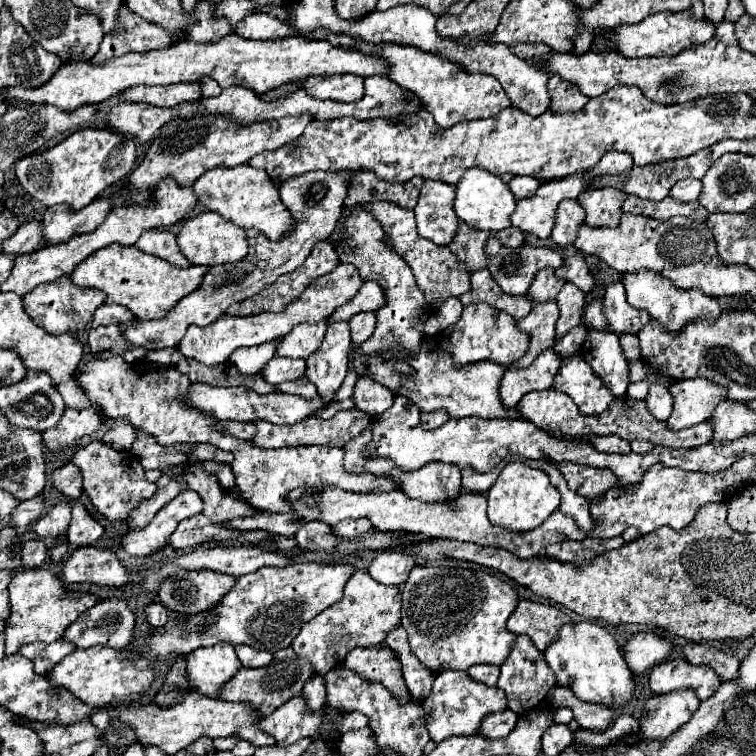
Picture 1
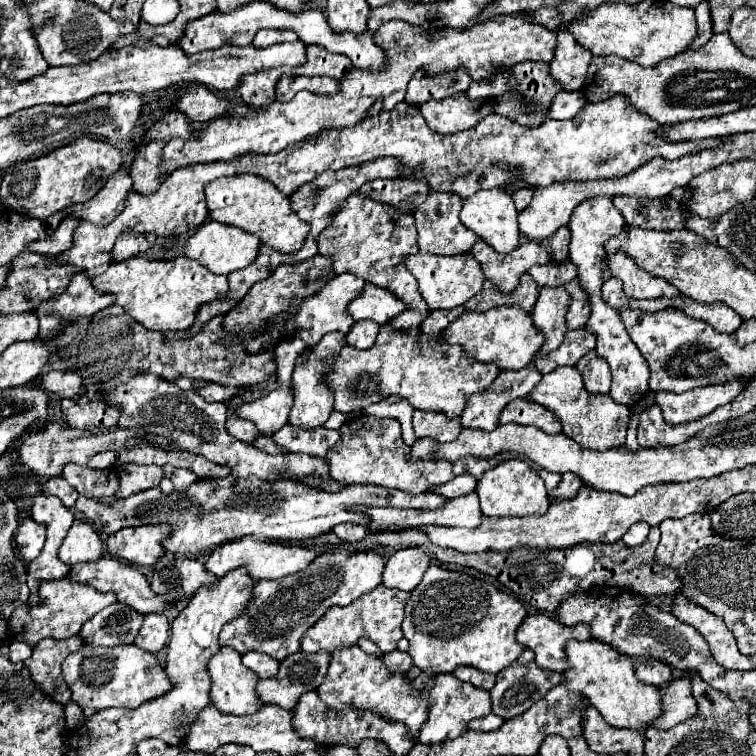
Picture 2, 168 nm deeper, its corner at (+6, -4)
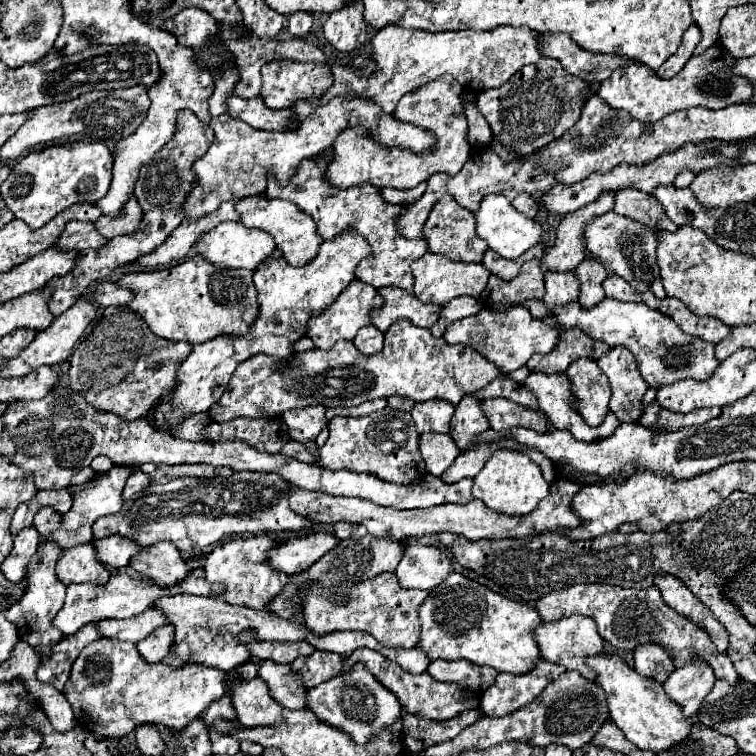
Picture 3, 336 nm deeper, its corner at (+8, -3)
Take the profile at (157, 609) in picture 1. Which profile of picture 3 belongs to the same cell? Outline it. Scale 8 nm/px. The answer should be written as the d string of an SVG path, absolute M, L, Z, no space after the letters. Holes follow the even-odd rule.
M166 625L156 629L150 637L140 641L136 647L146 663L160 663L170 653L172 641L174 641L174 627Z

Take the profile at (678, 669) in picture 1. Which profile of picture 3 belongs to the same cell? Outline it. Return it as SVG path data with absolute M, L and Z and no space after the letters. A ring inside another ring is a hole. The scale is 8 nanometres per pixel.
M640 645L632 653L634 653L634 669L644 677L664 683L666 677L674 671L672 657L670 653L666 653L666 649L662 649L662 645Z

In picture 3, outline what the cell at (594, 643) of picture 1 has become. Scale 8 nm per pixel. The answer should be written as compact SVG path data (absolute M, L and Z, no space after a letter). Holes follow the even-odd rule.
M618 655L588 657L586 665L598 673L596 683L606 691L606 701L610 707L612 721L624 731L626 739L632 741L638 749L660 753L682 743L690 735L694 725L692 719L684 717L682 709L670 697L666 697L660 683L638 675Z

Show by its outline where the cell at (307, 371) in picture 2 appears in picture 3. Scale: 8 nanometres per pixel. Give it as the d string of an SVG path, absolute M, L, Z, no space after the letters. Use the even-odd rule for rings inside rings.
M304 407L304 409L290 409L282 415L284 423L288 425L288 433L294 441L306 443L306 441L316 441L318 433L328 425L326 417L326 407Z

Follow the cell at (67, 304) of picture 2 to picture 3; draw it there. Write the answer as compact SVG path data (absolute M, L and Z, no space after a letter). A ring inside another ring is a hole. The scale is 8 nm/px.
M100 283L94 291L94 299L98 305L128 305L134 299L132 289L122 289L118 283Z

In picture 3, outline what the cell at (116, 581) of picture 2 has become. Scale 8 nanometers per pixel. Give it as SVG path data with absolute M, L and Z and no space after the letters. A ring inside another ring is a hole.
M176 595L176 597L162 597L156 607L176 627L176 639L174 639L176 641L176 657L184 663L202 663L202 665L210 665L210 667L216 667L222 671L230 671L230 669L234 669L234 665L240 665L240 663L248 661L248 657L250 657L250 649L238 639L238 635L242 631L254 631L254 637L258 641L282 641L282 643L284 641L306 641L314 649L338 653L342 657L348 657L350 653L354 653L354 649L368 647L368 649L374 649L374 651L382 653L384 657L396 661L408 673L422 673L430 665L430 659L426 657L426 653L422 653L422 649L418 649L418 647L414 647L414 649L384 647L374 637L370 637L362 631L338 631L338 633L318 635L312 629L308 629L306 625L294 625L292 621L286 621L282 617L272 615L268 609L254 611L246 605L230 605L222 599L210 599L210 597L198 597L198 595Z

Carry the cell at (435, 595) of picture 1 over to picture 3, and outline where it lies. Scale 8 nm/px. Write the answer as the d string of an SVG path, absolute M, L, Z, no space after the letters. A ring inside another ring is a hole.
M450 573L444 583L430 591L430 597L420 607L422 639L418 649L434 659L466 659L476 665L488 665L506 673L528 673L542 657L534 641L534 629L544 621L534 607L512 601L488 587L460 575Z

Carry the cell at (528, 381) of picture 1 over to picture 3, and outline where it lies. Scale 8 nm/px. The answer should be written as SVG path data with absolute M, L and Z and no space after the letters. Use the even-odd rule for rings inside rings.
M466 395L456 405L454 421L450 421L450 437L454 439L460 451L466 451L478 439L478 435L490 427L486 415L480 409L480 403L480 399Z

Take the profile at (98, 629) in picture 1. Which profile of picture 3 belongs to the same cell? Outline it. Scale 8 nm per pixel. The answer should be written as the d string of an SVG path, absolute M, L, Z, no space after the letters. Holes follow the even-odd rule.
M148 609L146 613L134 615L130 619L106 619L106 621L98 621L98 629L104 637L112 637L112 639L120 639L120 641L130 641L130 643L138 643L142 639L146 639L154 629L168 625L170 621L166 621L166 615L160 613L160 609Z

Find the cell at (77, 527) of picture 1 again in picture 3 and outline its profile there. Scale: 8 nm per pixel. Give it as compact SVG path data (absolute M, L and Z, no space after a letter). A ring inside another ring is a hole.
M92 543L78 545L62 553L56 565L56 575L64 585L72 583L94 583L106 585L110 579L110 571L96 561L96 551Z

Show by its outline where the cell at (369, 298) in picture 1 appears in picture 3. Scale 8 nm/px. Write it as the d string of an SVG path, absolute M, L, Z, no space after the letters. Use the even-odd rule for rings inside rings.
M384 287L378 289L384 297L384 305L374 311L372 323L384 331L394 325L394 321L408 319L418 327L430 329L440 317L440 305L424 305L412 291L400 291L398 287Z

